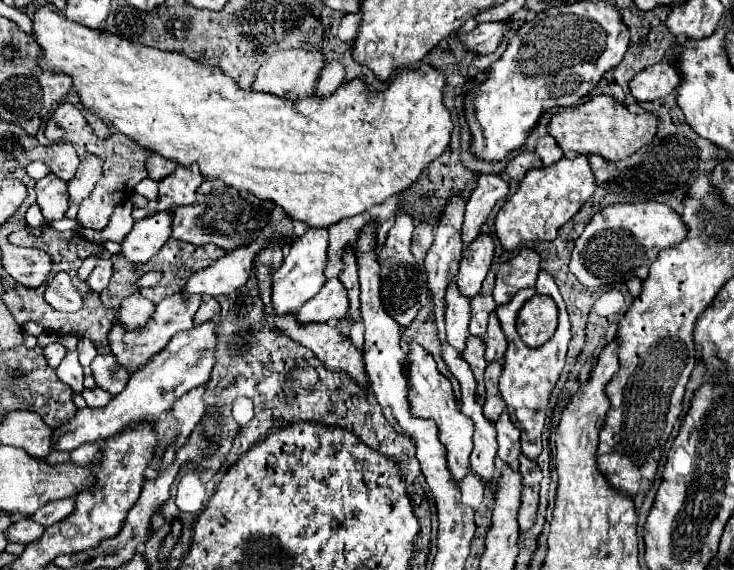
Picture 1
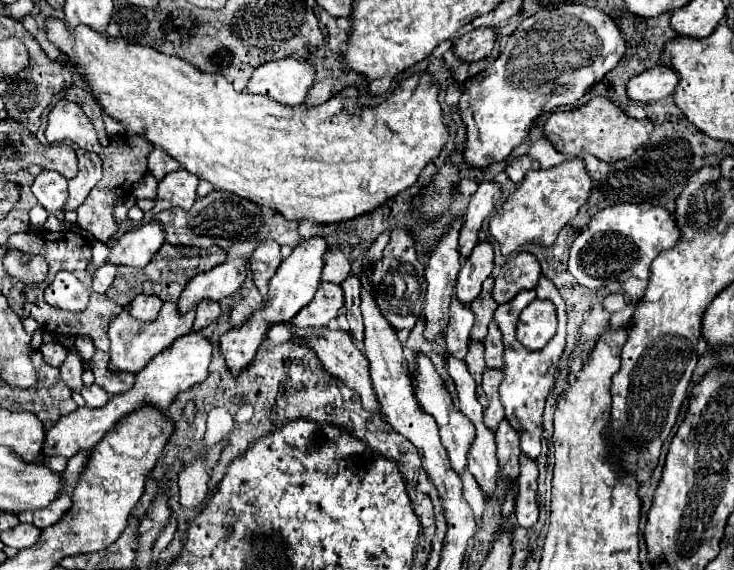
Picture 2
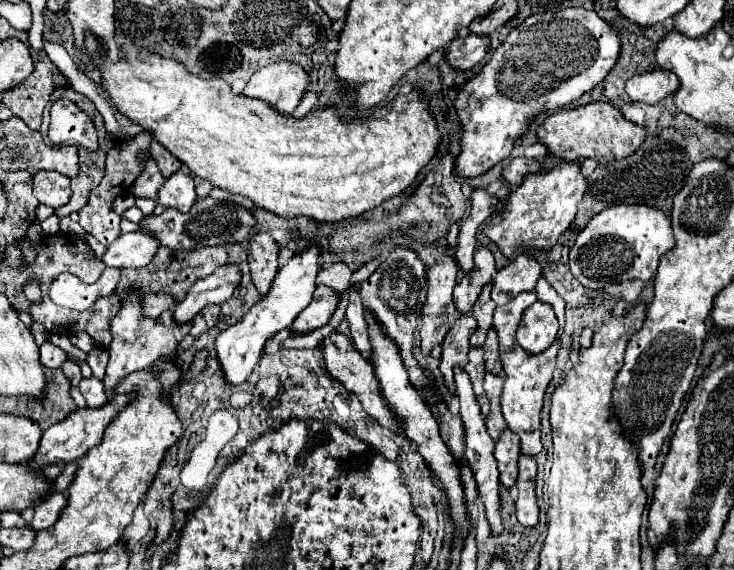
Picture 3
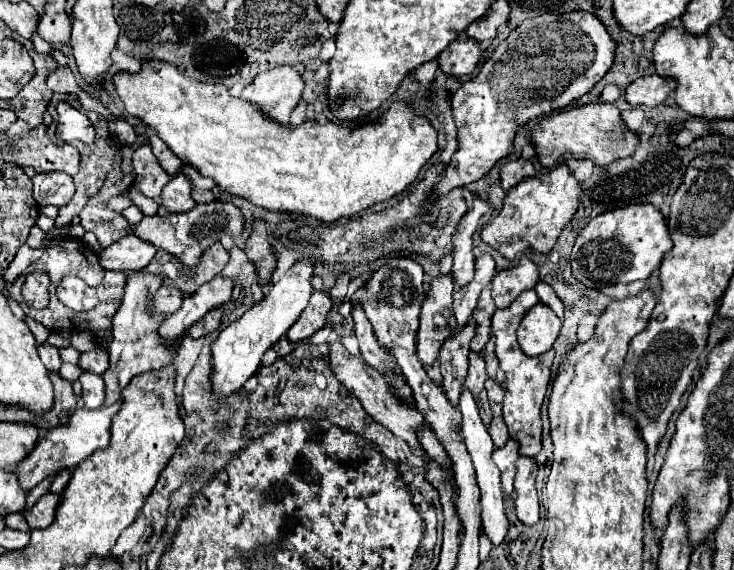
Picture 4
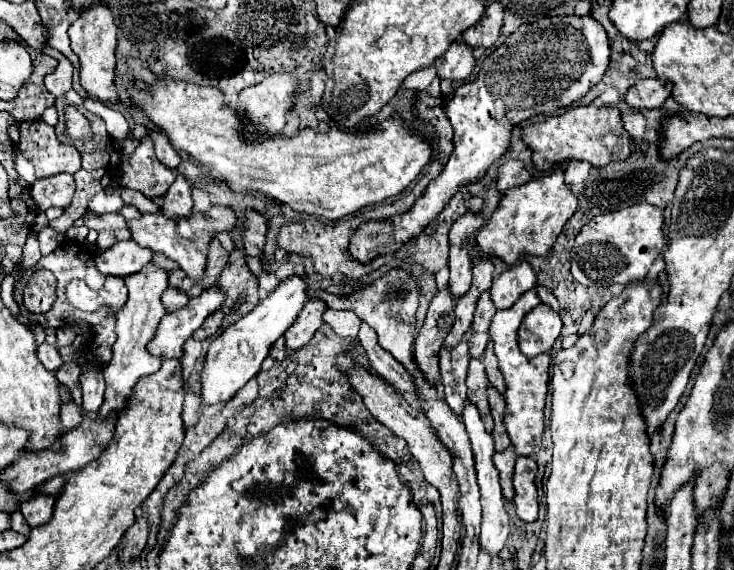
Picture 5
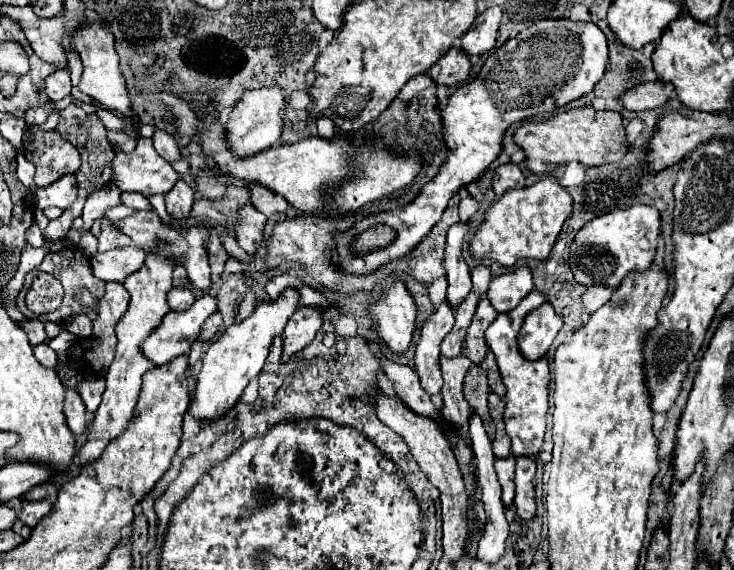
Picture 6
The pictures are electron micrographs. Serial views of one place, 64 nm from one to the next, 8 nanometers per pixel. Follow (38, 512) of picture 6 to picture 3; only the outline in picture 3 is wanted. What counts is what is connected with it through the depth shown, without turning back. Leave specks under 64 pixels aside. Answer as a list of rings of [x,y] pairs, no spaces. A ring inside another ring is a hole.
[[[58,490],[50,492],[50,496],[40,506],[36,506],[34,520],[32,520],[30,526],[34,530],[46,530],[46,528],[50,528],[58,520],[58,516],[60,516],[60,512],[64,510],[66,504],[68,504],[68,498],[62,492],[58,492]]]

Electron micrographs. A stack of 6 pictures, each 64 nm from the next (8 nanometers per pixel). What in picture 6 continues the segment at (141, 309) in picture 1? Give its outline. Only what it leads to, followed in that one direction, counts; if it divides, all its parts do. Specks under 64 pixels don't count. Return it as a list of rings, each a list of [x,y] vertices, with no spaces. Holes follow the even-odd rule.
[[[172,288],[172,290],[168,292],[168,306],[170,306],[170,310],[182,312],[182,310],[190,308],[192,302],[194,302],[194,296],[192,296],[192,292],[186,290],[186,288]]]

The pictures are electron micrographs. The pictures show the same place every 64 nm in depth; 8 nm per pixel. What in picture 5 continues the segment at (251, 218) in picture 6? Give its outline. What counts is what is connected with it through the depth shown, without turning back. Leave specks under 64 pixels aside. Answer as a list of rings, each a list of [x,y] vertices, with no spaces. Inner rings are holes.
[[[256,210],[246,212],[246,234],[244,234],[244,254],[256,256],[264,260],[264,244],[266,244],[266,220]]]

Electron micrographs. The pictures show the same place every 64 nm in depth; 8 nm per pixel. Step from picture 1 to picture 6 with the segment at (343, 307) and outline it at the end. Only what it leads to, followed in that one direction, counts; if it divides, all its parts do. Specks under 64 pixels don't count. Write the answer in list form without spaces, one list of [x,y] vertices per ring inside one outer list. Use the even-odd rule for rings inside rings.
[[[314,306],[298,308],[296,314],[292,314],[292,318],[288,320],[286,330],[284,330],[282,362],[286,362],[292,354],[306,348],[314,340],[320,326],[322,326],[322,310]]]

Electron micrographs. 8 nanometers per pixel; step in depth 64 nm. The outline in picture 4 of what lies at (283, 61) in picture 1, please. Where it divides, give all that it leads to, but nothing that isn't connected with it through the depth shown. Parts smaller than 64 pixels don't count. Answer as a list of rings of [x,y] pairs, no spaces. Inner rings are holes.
[[[276,66],[256,74],[256,78],[242,90],[240,98],[254,102],[270,118],[288,124],[294,106],[302,98],[302,90],[304,78],[300,78],[300,72],[288,66]]]

